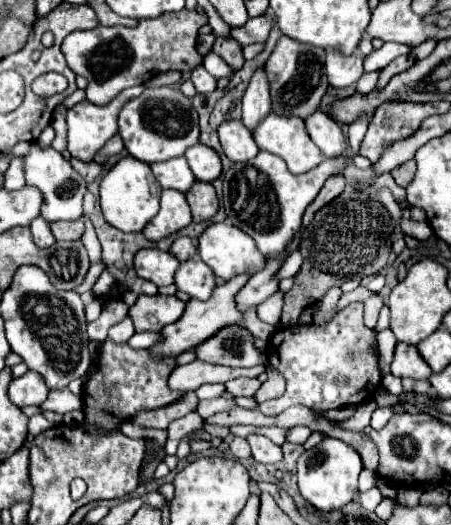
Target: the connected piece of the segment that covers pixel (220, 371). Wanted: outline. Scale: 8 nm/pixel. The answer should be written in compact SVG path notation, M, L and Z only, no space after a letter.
M194 360L186 366L176 366L168 378L168 388L186 392L186 390L198 390L202 384L208 382L222 382L226 384L228 380L234 378L258 378L266 368L264 366L254 366L248 370L242 368L228 368L228 366L214 366L206 364L200 360Z

